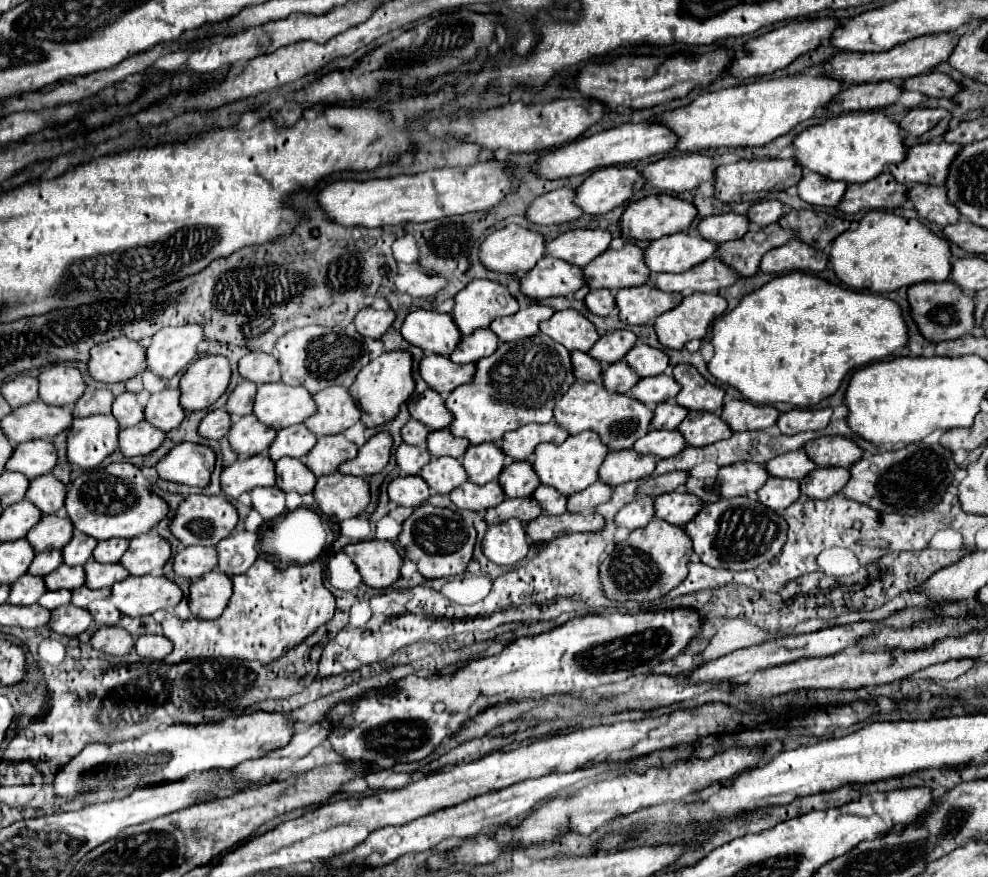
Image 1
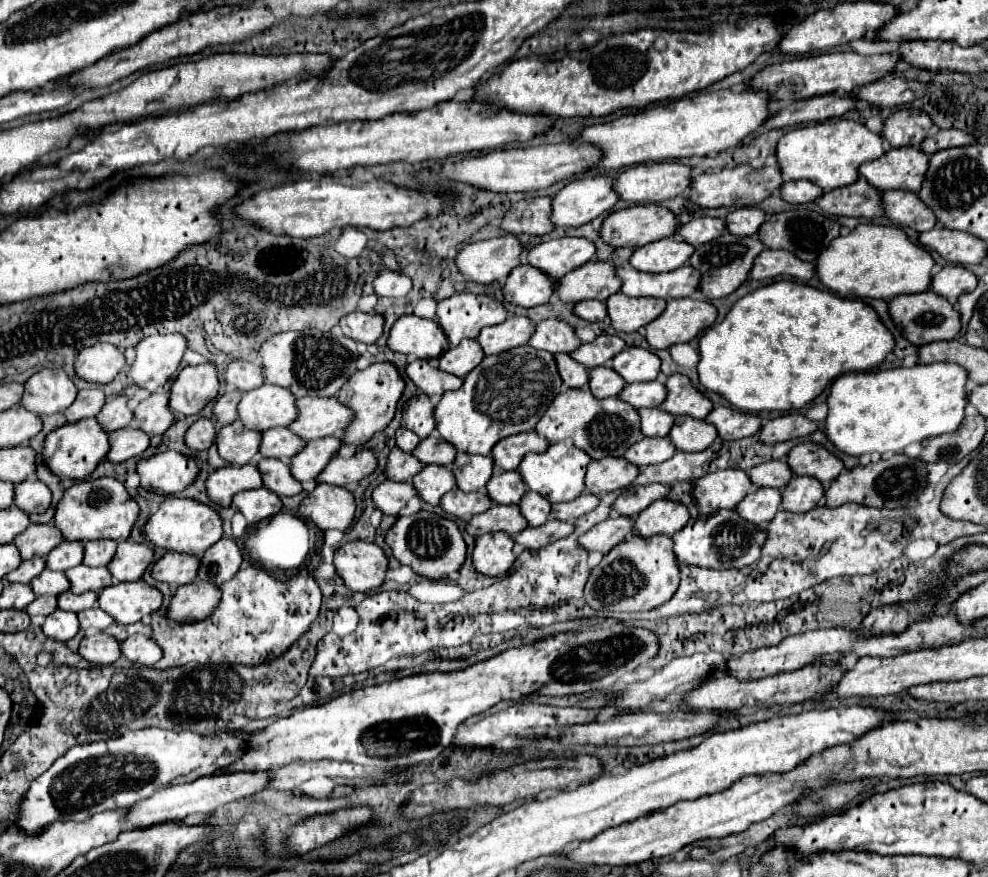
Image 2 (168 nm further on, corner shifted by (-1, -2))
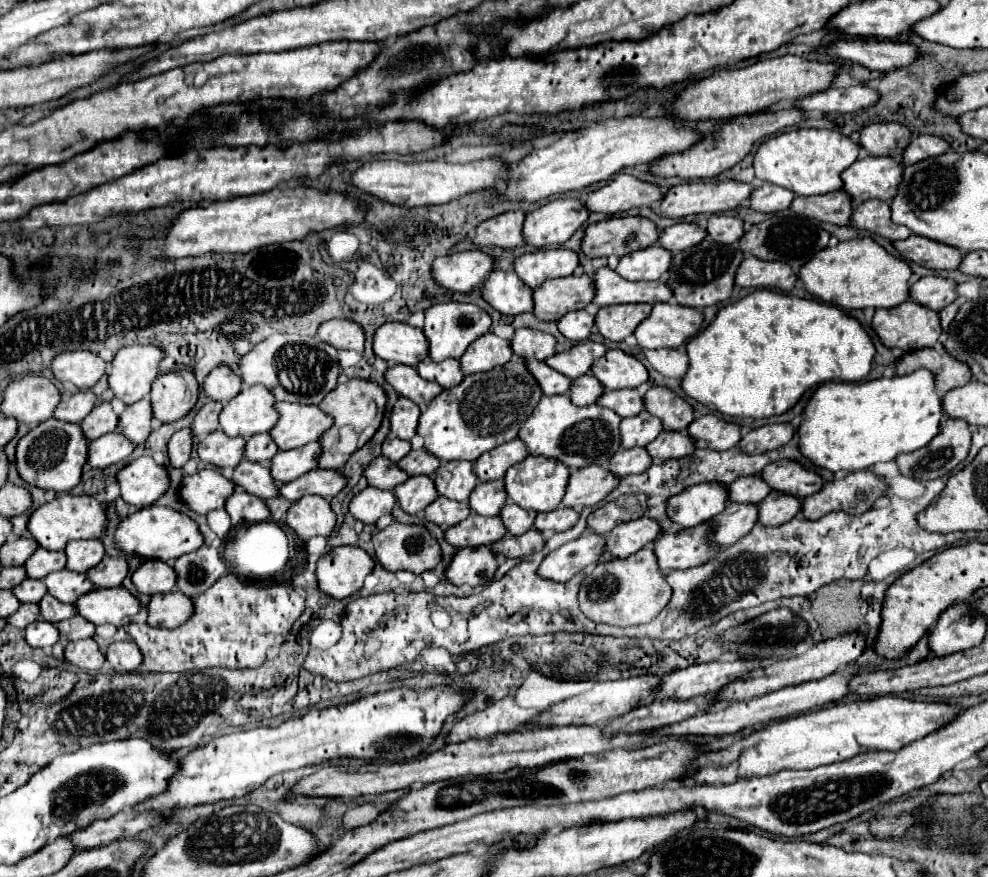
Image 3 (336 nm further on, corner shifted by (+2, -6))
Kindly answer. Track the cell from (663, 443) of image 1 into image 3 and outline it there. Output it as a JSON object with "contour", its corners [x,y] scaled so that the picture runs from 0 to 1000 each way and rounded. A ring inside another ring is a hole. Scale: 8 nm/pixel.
{"contour":[[[632,511],[626,513],[617,525],[617,538],[626,545],[654,538],[660,531],[660,522],[654,511]]]}

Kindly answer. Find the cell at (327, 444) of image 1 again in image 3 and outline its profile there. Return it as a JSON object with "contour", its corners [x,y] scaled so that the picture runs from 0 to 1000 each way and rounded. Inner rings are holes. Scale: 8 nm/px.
{"contour":[[[316,504],[306,511],[281,515],[275,522],[275,531],[273,531],[275,543],[281,552],[289,552],[294,547],[300,547],[306,540],[310,540],[322,531],[320,529],[322,520],[324,520],[324,504]]]}

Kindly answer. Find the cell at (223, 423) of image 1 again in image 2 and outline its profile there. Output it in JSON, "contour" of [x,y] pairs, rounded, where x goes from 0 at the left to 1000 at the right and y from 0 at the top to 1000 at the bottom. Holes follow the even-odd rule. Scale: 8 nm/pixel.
{"contour":[[[201,477],[193,488],[187,493],[187,506],[193,513],[210,513],[216,506],[218,483],[212,477]]]}

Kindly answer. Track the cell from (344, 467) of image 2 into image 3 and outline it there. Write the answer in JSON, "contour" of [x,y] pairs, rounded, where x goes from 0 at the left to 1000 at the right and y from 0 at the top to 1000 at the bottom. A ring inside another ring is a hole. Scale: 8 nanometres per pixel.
{"contour":[[[318,534],[316,538],[304,543],[302,547],[296,547],[291,552],[283,554],[283,566],[300,572],[310,563],[320,563],[330,570],[336,570],[348,554],[352,552],[352,545],[344,536],[328,536]]]}

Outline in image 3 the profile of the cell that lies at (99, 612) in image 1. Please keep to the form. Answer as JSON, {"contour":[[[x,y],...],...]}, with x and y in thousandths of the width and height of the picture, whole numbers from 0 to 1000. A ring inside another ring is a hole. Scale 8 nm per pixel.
{"contour":[[[79,700],[73,702],[73,705],[69,705],[69,707],[59,709],[59,716],[61,716],[61,723],[63,723],[63,730],[65,732],[93,727],[95,721],[97,721],[97,714],[89,712],[89,707],[85,707],[85,702],[81,705]]]}

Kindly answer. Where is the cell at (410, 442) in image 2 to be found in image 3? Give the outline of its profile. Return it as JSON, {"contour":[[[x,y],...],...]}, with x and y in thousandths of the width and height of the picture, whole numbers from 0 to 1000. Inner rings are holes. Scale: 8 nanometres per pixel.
{"contour":[[[391,499],[387,506],[387,518],[391,522],[395,522],[397,527],[403,527],[407,520],[411,520],[415,515],[415,504],[413,502],[405,502],[405,499]]]}

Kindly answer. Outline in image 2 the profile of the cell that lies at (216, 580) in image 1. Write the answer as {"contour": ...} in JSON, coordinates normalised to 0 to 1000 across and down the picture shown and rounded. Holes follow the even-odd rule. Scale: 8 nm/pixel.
{"contour":[[[203,661],[185,666],[179,670],[169,691],[169,705],[179,709],[203,707],[210,698],[214,698],[220,682],[222,670],[214,670],[214,666],[205,666]]]}

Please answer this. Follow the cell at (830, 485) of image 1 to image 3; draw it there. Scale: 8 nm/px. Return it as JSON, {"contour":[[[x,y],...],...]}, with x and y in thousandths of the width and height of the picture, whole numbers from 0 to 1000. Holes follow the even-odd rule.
{"contour":[[[779,561],[771,572],[767,572],[767,582],[769,597],[787,600],[810,586],[812,570],[806,570],[806,566],[794,566],[794,561]]]}

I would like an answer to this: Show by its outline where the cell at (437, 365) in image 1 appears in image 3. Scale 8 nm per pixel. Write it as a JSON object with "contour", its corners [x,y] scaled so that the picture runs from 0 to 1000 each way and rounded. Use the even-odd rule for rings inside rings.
{"contour":[[[401,415],[393,420],[391,433],[405,447],[405,452],[415,454],[423,463],[431,463],[437,454],[441,454],[447,447],[447,442],[441,442],[441,438],[429,433],[417,417]]]}

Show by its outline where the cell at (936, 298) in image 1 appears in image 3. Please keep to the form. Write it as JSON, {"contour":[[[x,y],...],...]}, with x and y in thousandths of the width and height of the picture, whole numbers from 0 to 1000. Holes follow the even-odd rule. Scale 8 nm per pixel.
{"contour":[[[919,342],[911,349],[905,349],[905,351],[887,353],[887,358],[883,363],[883,374],[899,397],[911,397],[913,401],[925,401],[931,397],[945,395],[953,381],[949,356],[933,351],[933,347],[927,347],[923,342]]]}

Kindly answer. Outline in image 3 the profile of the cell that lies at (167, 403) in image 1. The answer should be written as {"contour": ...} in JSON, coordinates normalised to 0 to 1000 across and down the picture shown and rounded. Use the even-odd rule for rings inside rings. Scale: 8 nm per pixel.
{"contour":[[[148,452],[146,456],[128,463],[128,468],[121,472],[121,481],[119,481],[119,493],[130,497],[130,502],[134,502],[136,506],[144,506],[148,504],[148,499],[154,493],[154,461],[152,461],[152,452]]]}

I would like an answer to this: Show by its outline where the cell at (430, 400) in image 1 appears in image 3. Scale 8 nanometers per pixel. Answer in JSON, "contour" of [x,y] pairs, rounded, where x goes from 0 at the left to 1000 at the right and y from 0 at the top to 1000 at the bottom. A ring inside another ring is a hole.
{"contour":[[[405,454],[397,468],[395,490],[399,497],[403,497],[407,502],[417,502],[417,497],[421,497],[423,479],[425,479],[423,461],[413,454]]]}

